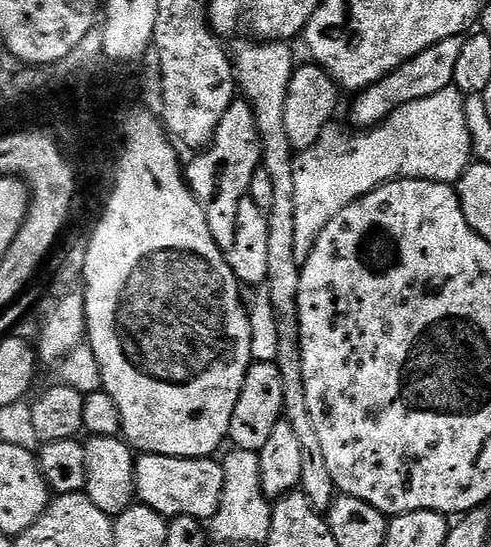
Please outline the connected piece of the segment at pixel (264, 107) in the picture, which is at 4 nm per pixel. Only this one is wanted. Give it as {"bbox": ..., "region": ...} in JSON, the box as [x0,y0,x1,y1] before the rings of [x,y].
{"bbox":[235,40,335,512],"region":[[[248,40],[237,50],[237,58],[235,54],[235,77],[237,79],[237,85],[240,93],[243,95],[244,101],[248,102],[249,107],[255,112],[255,120],[257,121],[257,131],[261,137],[261,164],[266,172],[271,175],[271,208],[268,211],[269,216],[269,231],[268,231],[268,243],[269,243],[269,255],[267,263],[267,285],[270,290],[271,307],[274,308],[276,331],[278,332],[278,354],[276,358],[277,367],[279,368],[279,376],[283,376],[283,404],[285,405],[285,412],[283,415],[284,421],[287,421],[295,428],[295,432],[299,435],[299,441],[303,447],[303,476],[301,477],[301,484],[299,487],[300,493],[307,496],[307,500],[311,500],[311,504],[316,510],[322,512],[328,511],[329,507],[333,504],[335,497],[335,487],[331,480],[331,471],[327,468],[327,460],[323,460],[323,447],[319,444],[319,436],[315,433],[315,424],[311,424],[311,412],[307,412],[307,391],[303,389],[303,352],[301,351],[301,337],[299,336],[299,280],[301,279],[302,263],[297,260],[295,256],[295,168],[293,167],[293,161],[295,157],[295,151],[291,140],[287,138],[287,124],[283,124],[283,108],[287,104],[287,88],[291,84],[291,78],[295,69],[295,61],[293,62],[293,50],[288,41],[284,42],[270,42],[268,40],[262,41],[258,44],[256,41]]]}

